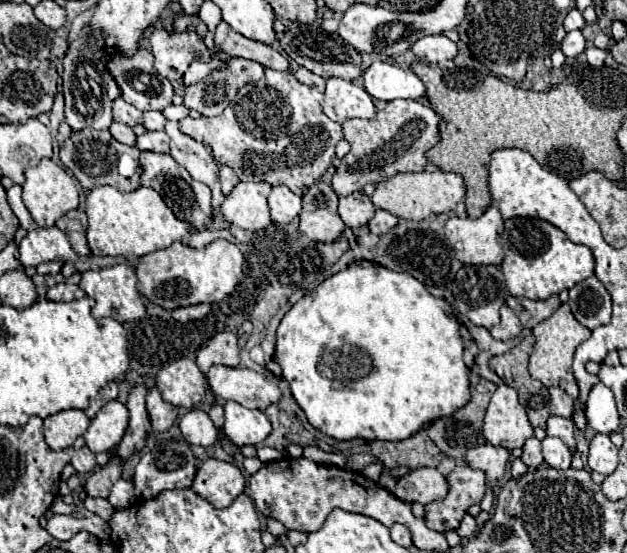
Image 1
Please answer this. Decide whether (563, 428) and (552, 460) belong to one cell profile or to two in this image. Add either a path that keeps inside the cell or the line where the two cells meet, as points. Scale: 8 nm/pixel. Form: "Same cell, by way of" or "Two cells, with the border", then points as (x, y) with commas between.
Two cells, with the border (548, 436), (558, 437), (559, 439), (561, 439), (561, 441), (563, 441), (563, 443), (565, 443), (565, 445), (567, 445), (567, 447), (573, 453)

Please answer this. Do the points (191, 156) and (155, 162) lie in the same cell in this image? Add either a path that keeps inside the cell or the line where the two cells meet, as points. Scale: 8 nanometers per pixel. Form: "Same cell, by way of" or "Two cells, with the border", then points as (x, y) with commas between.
Two cells, with the border (170, 154), (179, 165), (187, 169), (193, 179), (203, 182), (209, 187), (212, 193), (212, 208), (215, 213)

